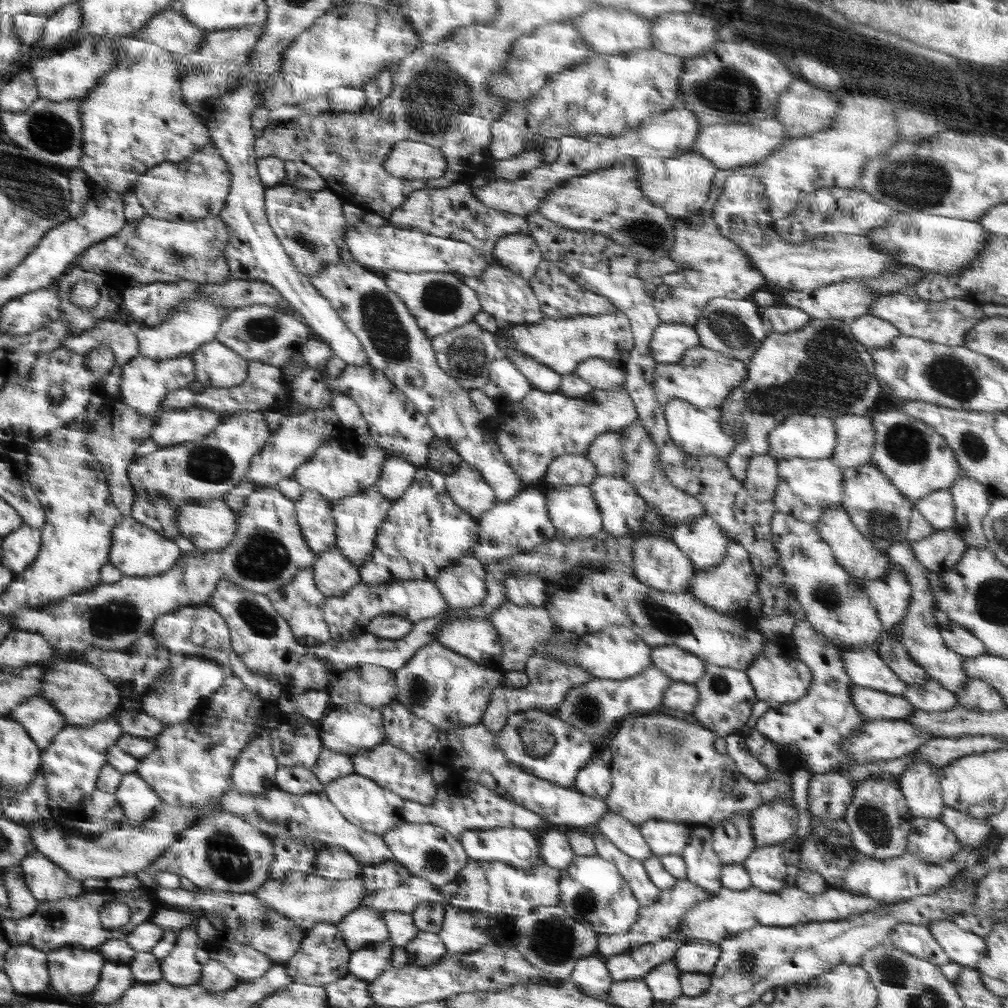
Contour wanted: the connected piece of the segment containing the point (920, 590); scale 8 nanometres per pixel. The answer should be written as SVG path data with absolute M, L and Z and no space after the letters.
M904 538L904 541L892 544L886 551L891 560L907 574L907 579L911 584L911 603L907 608L906 616L895 626L899 630L897 641L907 650L910 658L926 671L930 679L936 679L950 692L959 693L969 680L964 673L963 660L965 657L945 645L938 627L934 624L933 596L928 590L930 586L928 578L926 578L927 572L930 570L916 560L911 551L911 543Z

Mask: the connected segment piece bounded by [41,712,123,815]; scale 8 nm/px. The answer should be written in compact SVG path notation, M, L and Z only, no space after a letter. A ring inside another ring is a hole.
M113 712L106 720L92 726L65 726L54 742L42 752L41 771L45 778L48 804L57 814L73 811L80 799L98 788L100 771L107 766L107 748L116 744L123 732Z

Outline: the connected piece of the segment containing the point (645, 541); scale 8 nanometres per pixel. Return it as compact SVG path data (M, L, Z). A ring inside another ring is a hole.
M638 535L638 540L632 545L632 564L635 577L649 587L668 592L689 592L694 573L698 571L692 561L666 535Z

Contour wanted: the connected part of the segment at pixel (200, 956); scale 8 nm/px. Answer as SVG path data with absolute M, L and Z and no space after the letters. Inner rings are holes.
M188 925L177 931L174 949L162 960L163 979L175 985L195 985L199 982L203 967L209 962L208 952L196 934L196 925Z

